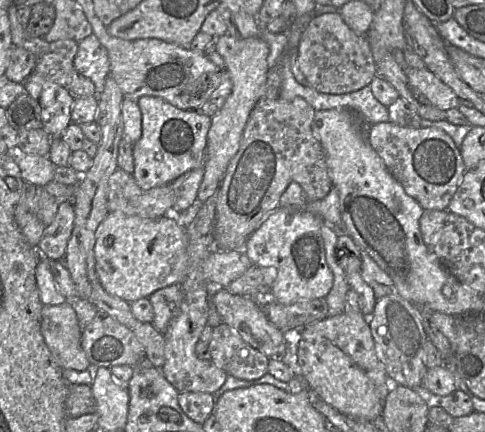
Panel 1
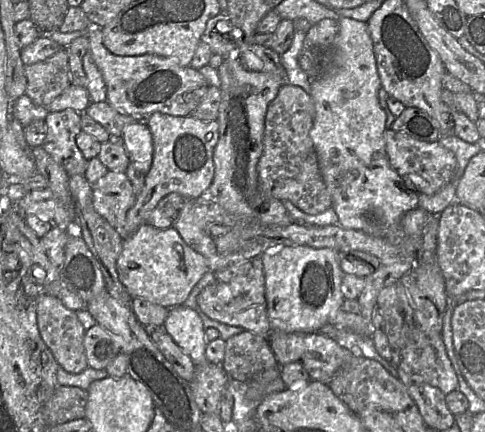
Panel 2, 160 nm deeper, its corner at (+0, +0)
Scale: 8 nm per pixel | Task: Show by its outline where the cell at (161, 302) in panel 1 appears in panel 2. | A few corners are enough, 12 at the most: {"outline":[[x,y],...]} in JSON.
{"outline":[[170,308],[163,329],[195,365],[209,362],[193,309]]}

